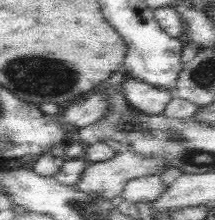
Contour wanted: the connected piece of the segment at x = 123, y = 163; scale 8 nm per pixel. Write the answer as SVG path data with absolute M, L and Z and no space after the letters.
M123 150L108 161L87 163L79 181L75 183L77 190L87 196L97 196L105 200L112 200L121 195L123 185L129 179L155 175L159 169L168 169L162 159L152 159L135 152Z

